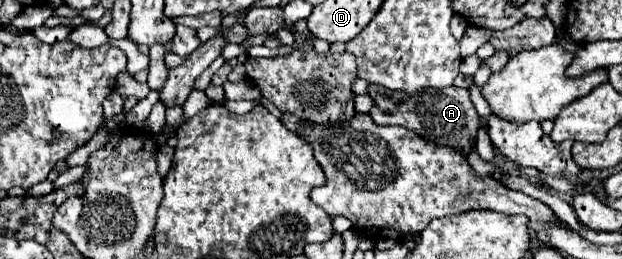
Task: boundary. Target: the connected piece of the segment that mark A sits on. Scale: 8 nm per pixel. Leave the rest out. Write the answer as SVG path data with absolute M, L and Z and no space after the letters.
M370 85L368 95L376 101L376 109L372 109L370 117L376 125L400 125L410 131L420 133L426 141L432 141L440 147L450 147L464 157L472 153L476 147L476 133L480 127L480 117L470 99L468 89L426 89L424 93L412 93L404 97L404 93L388 93L388 89L380 89L380 85Z

